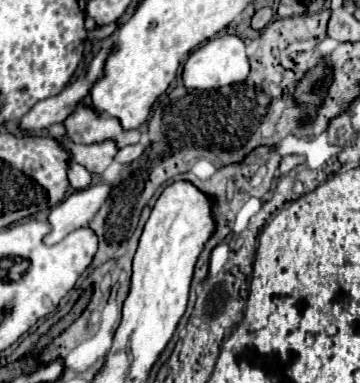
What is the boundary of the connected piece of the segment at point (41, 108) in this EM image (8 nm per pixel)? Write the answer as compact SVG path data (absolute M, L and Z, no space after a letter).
M102 49L94 61L88 67L88 73L80 79L76 79L72 85L68 85L62 93L48 97L40 103L36 103L32 107L32 111L28 111L28 115L24 115L18 123L18 127L26 133L30 131L40 131L40 129L48 129L54 123L62 123L80 103L82 99L88 95L88 91L92 89L94 81L102 75L104 69L104 61L108 57L110 49Z

